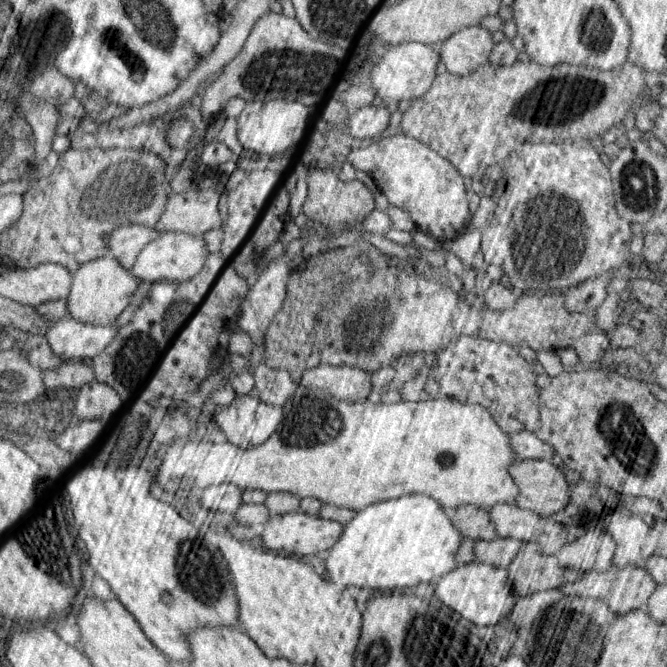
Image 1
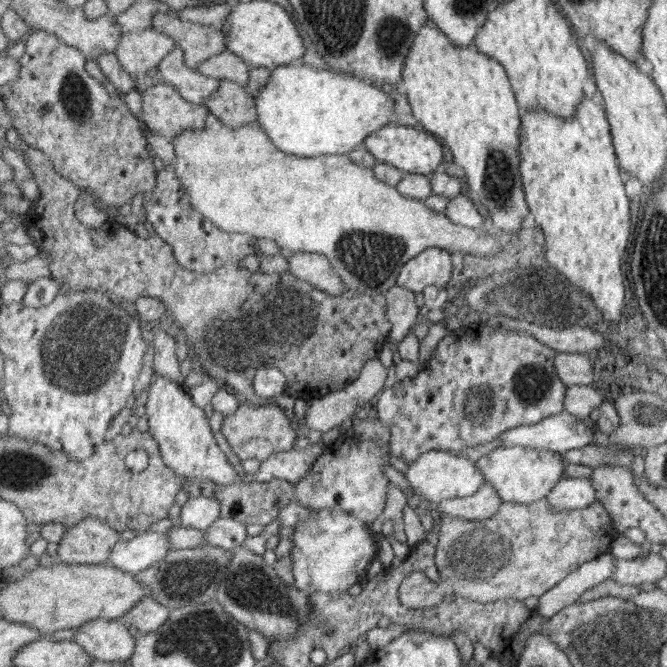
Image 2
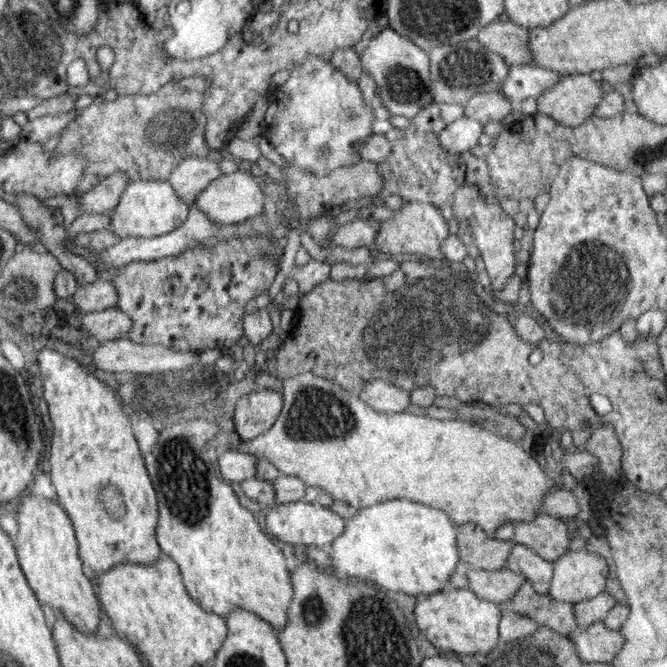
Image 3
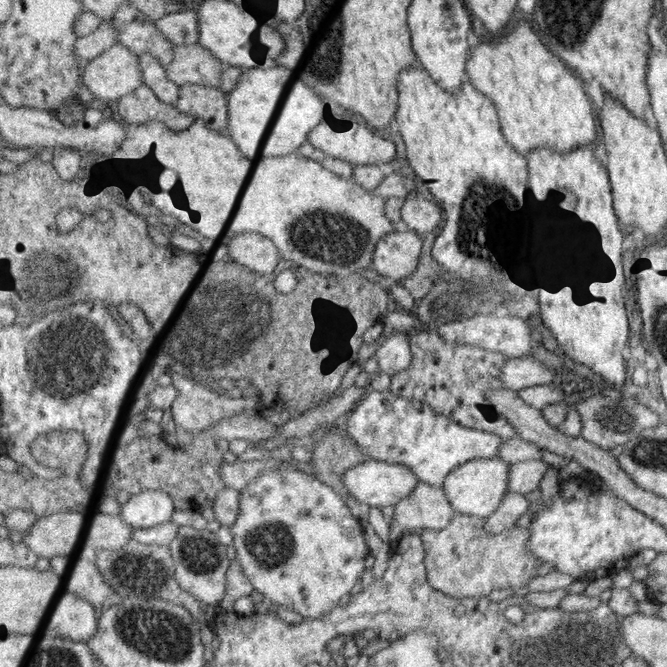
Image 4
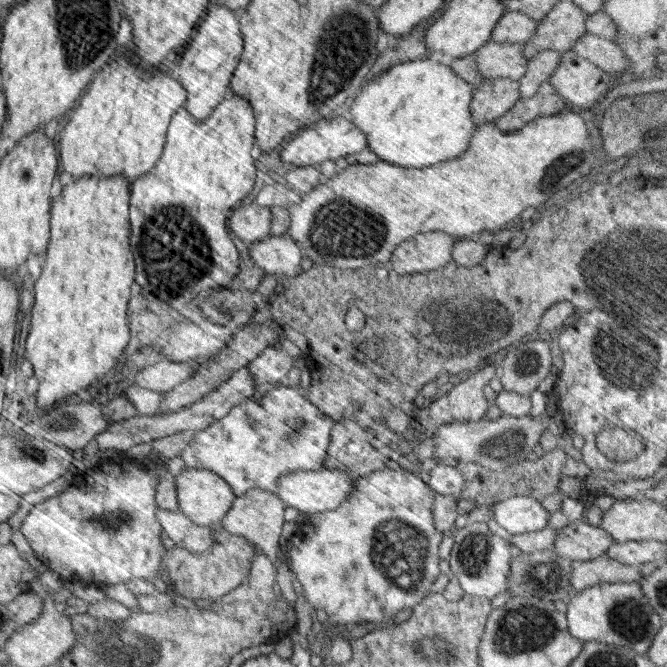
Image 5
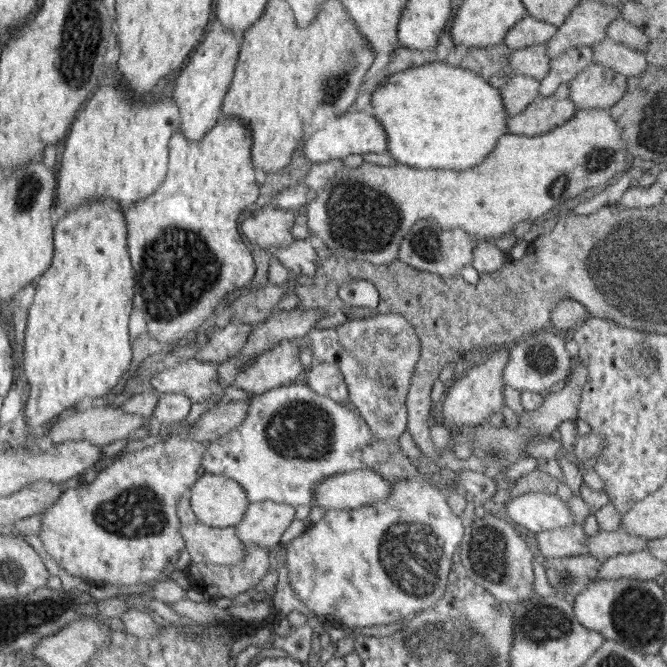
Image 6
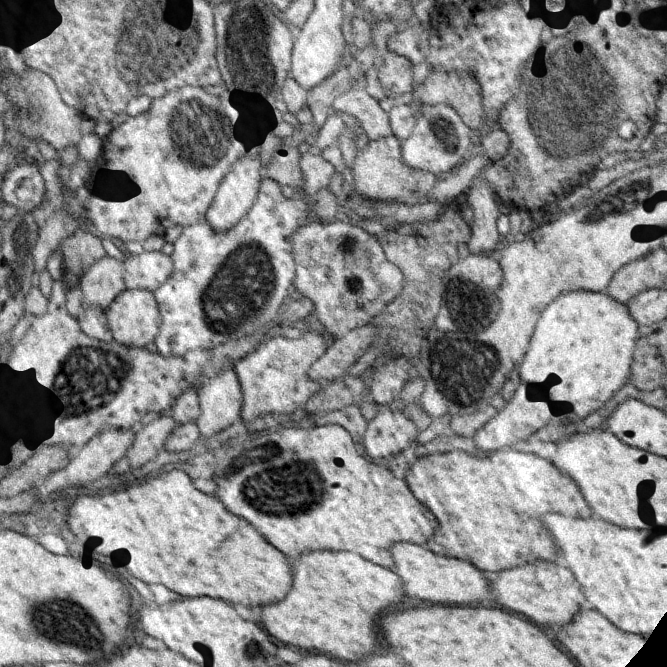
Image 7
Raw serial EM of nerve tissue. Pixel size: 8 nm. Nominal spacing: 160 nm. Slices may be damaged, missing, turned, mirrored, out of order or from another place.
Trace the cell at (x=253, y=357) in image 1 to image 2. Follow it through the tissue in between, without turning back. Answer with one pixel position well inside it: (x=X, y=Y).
(x=324, y=413)

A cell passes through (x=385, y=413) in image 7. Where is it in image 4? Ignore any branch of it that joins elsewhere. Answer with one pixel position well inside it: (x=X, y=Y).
(x=419, y=214)

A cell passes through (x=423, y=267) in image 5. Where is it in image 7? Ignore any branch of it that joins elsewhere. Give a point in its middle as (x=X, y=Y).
(x=470, y=301)

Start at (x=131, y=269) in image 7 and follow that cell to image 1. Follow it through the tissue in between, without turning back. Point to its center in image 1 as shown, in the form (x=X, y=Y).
(x=127, y=242)

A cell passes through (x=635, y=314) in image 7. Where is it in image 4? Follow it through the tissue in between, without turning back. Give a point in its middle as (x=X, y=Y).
(x=205, y=103)

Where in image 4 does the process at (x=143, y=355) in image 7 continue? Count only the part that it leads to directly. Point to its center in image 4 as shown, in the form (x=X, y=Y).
(x=587, y=534)

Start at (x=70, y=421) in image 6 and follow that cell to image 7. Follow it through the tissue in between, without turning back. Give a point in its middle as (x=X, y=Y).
(x=150, y=440)

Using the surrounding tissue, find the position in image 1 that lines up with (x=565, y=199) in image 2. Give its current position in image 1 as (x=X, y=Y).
(x=147, y=529)

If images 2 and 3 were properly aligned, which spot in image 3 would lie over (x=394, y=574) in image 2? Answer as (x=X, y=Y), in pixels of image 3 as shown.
(x=241, y=103)

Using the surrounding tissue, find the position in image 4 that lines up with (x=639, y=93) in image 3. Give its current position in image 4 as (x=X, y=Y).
(x=11, y=539)

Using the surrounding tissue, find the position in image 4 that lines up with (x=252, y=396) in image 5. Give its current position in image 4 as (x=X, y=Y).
(x=408, y=393)

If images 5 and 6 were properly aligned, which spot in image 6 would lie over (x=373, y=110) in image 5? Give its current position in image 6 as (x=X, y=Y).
(x=373, y=110)

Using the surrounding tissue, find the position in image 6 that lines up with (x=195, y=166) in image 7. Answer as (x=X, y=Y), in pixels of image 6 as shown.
(x=391, y=543)

